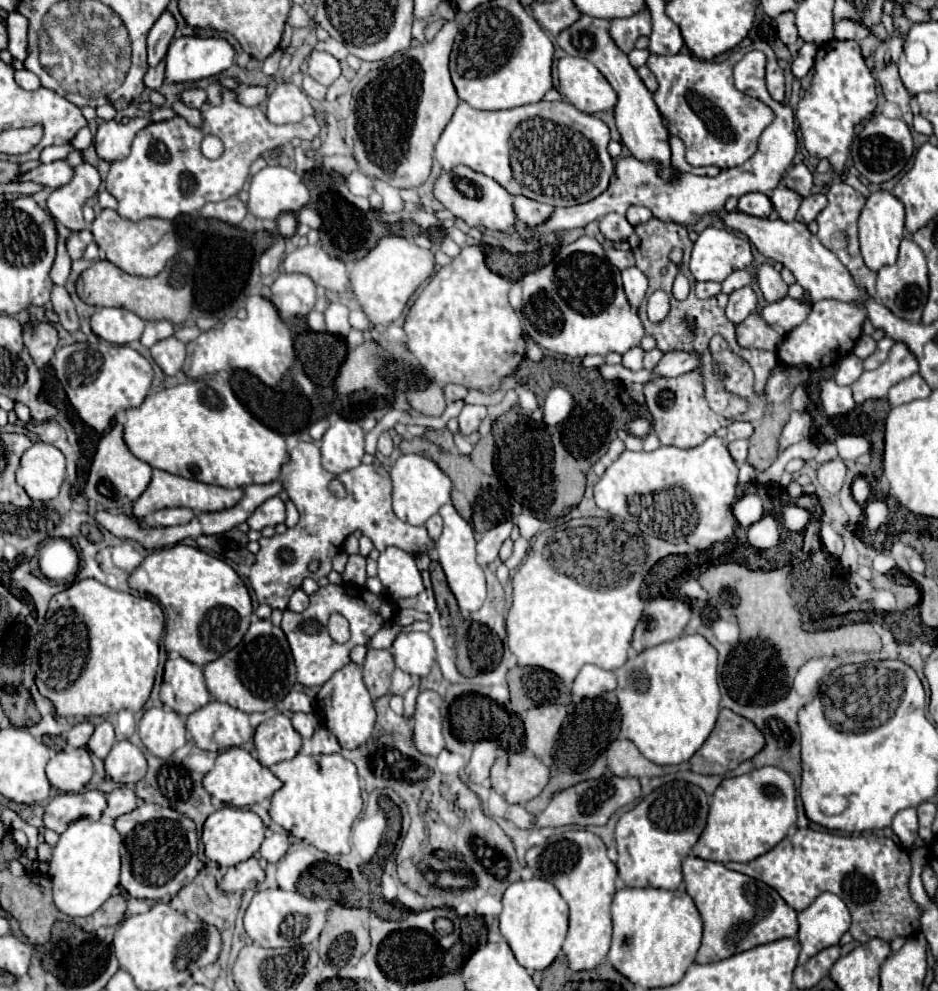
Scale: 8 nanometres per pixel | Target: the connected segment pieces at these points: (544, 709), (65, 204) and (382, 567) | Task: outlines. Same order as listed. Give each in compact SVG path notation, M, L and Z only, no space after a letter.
M557 703L537 705L525 711L523 713L525 747L531 749L537 757L549 755L565 717L567 717L565 705L557 705Z
M81 163L75 167L71 183L55 189L47 199L47 209L55 217L57 223L65 225L69 231L85 229L83 221L83 205L91 199L101 185L99 171L89 165Z
M387 547L379 555L379 579L391 599L415 597L423 591L421 573L415 565L415 557L397 549Z

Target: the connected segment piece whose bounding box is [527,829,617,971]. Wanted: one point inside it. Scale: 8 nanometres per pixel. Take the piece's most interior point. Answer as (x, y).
(576, 862)

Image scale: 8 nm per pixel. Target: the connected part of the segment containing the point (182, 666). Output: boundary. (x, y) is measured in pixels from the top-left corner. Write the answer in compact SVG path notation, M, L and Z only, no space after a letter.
M171 655L165 663L163 685L159 693L165 707L173 709L181 717L201 709L209 703L209 691L205 687L203 669L181 655Z

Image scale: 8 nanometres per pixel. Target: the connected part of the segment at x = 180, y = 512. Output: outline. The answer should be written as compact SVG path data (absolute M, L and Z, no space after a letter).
M161 509L151 515L151 521L159 527L173 527L173 525L183 525L189 523L195 517L191 509Z

